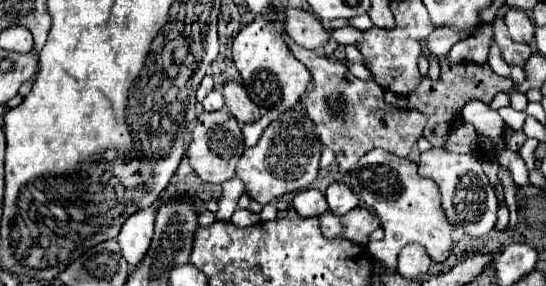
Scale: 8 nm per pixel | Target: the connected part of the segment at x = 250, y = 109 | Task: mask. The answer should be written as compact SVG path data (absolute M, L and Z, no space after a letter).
M226 82L226 86L224 86L224 98L226 98L228 110L232 112L232 116L240 124L252 124L252 122L256 122L260 118L260 110L248 98L246 90L242 88L242 84L238 84L238 82Z

